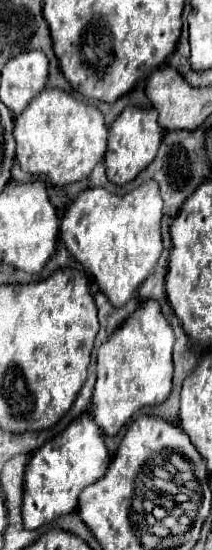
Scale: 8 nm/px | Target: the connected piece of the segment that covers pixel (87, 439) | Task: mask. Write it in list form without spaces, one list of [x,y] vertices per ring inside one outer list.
[[[82,413],[62,433],[46,441],[30,455],[30,461],[24,471],[26,501],[22,505],[26,529],[36,529],[44,523],[58,519],[60,515],[74,511],[78,505],[80,491],[86,485],[98,481],[106,473],[108,465],[110,455],[104,447],[102,431],[90,413]]]

